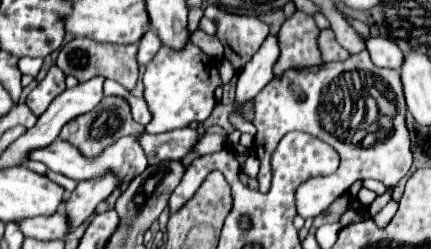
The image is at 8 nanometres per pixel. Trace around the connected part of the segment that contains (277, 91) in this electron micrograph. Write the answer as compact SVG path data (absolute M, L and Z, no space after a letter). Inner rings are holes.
M366 50L350 56L344 62L328 62L310 68L290 68L282 76L268 82L252 102L252 124L258 128L254 148L256 158L260 160L260 192L268 192L270 188L270 160L278 142L288 132L302 130L324 140L336 152L340 152L340 166L332 176L310 178L296 190L296 208L304 218L322 214L360 178L374 178L384 186L394 186L408 174L412 166L410 132L404 120L406 98L400 72L374 66ZM368 98L376 98L376 102L368 102Z

